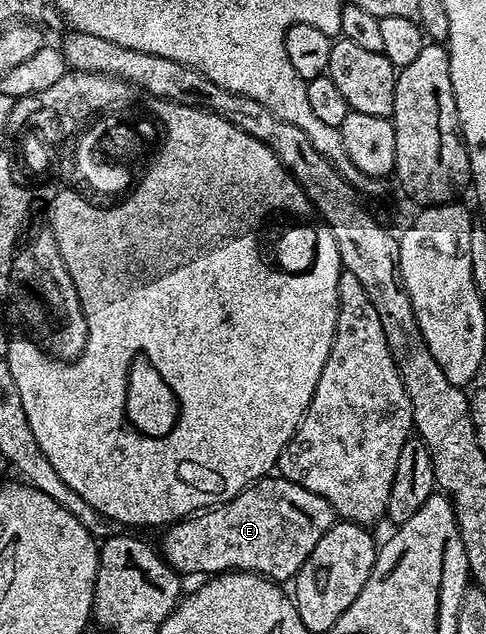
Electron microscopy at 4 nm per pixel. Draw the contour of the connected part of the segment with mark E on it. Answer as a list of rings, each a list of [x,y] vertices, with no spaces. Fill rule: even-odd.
[[[269,474],[243,488],[234,498],[176,521],[165,531],[168,533],[158,548],[165,562],[180,574],[255,572],[267,579],[285,582],[295,577],[306,558],[310,558],[310,550],[318,546],[322,534],[337,520],[326,498],[279,474]]]

